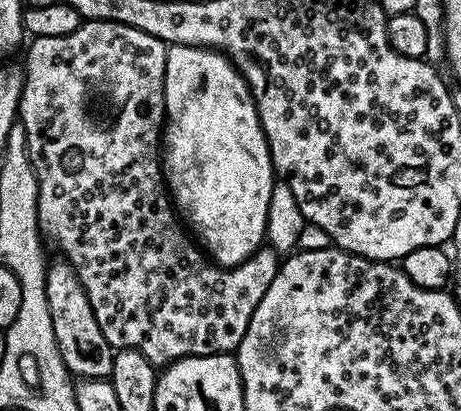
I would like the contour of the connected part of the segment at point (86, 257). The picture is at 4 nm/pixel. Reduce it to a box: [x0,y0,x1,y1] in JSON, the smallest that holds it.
[19,20,279,368]

